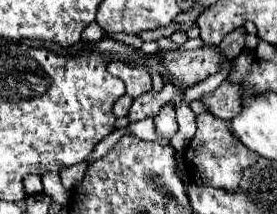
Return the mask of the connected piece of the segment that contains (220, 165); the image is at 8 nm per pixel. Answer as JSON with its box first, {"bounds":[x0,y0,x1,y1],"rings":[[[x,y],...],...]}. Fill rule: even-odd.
{"bounds":[183,112,259,192],"rings":[[[203,112],[197,116],[197,132],[195,132],[189,148],[185,150],[183,158],[185,158],[185,166],[187,166],[187,174],[189,174],[191,182],[215,186],[215,188],[229,190],[229,192],[235,192],[239,188],[243,170],[253,166],[259,160],[259,156],[255,152],[247,150],[247,146],[243,146],[233,136],[231,122],[215,118],[209,112]]]}

